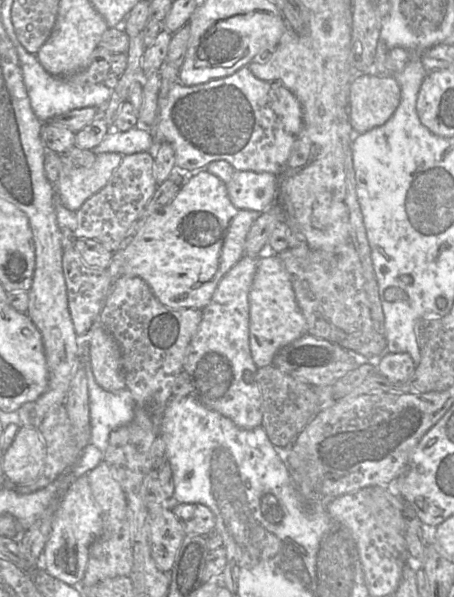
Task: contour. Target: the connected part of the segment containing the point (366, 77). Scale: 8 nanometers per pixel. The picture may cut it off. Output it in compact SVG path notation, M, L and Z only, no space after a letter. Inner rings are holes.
M376 72L357 74L350 87L349 120L355 134L385 124L401 100L401 88L392 75Z

